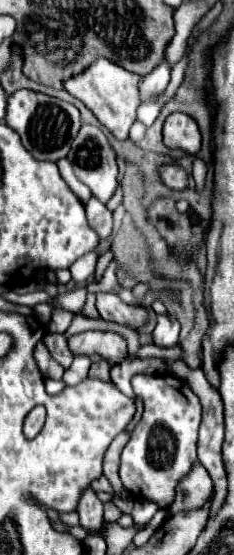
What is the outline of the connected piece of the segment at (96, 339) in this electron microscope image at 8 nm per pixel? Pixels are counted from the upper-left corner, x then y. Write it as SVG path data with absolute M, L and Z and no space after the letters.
M87 331L67 338L67 346L73 356L79 354L101 354L109 360L109 364L121 364L127 354L127 342L119 333L112 331Z

